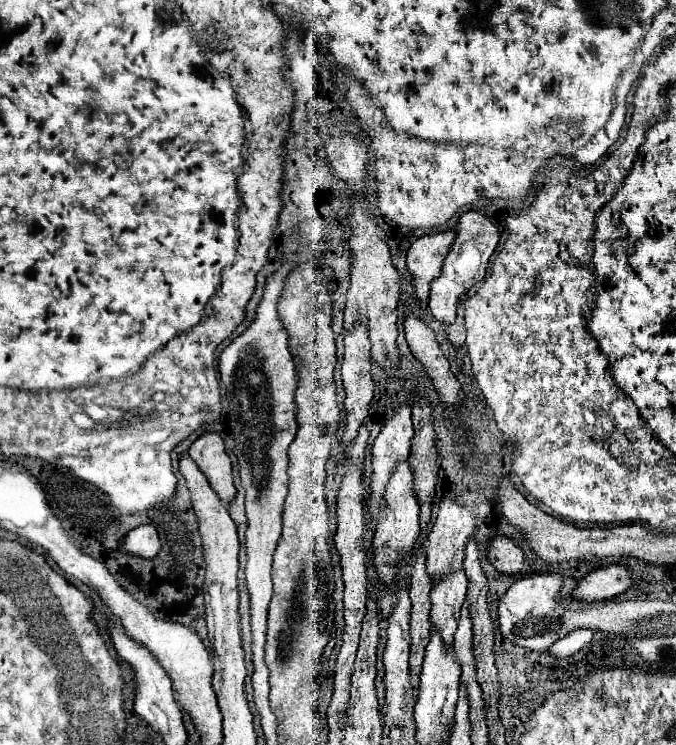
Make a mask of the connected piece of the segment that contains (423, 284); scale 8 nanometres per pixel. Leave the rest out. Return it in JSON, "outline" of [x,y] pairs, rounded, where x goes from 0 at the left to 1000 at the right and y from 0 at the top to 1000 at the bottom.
{"outline":[[[672,309],[633,314],[618,319],[604,336],[601,354],[612,370],[615,397],[621,400],[624,411],[633,411],[636,381],[651,370],[654,354],[660,349],[660,341],[666,338],[666,330],[672,328],[672,319],[675,319]]]}

